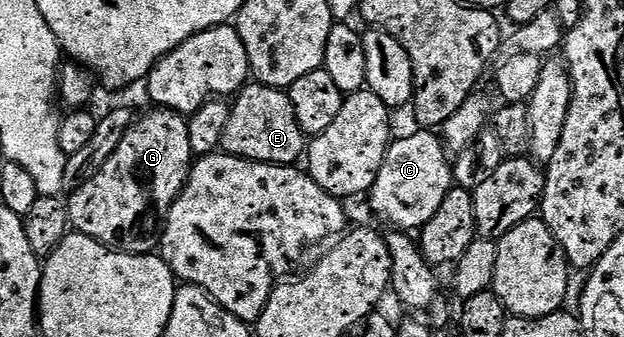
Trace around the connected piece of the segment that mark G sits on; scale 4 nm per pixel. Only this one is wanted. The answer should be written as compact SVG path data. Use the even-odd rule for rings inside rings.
M169 110L153 111L135 119L128 134L120 138L120 146L116 146L112 158L108 158L102 169L91 180L84 182L80 190L73 192L68 200L69 223L73 231L83 232L106 248L132 252L135 256L153 253L159 247L166 216L182 193L196 159L192 145L188 143L187 117Z

